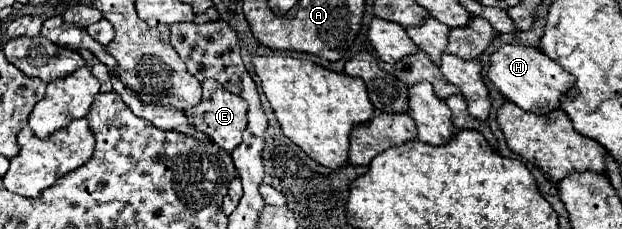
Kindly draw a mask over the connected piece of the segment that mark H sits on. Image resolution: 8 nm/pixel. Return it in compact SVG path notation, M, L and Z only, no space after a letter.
M503 44L495 52L491 52L491 62L487 70L487 78L501 90L501 94L521 106L523 110L541 110L551 112L559 108L559 98L571 84L575 82L573 76L555 64L555 60L547 58L545 52L521 44Z

